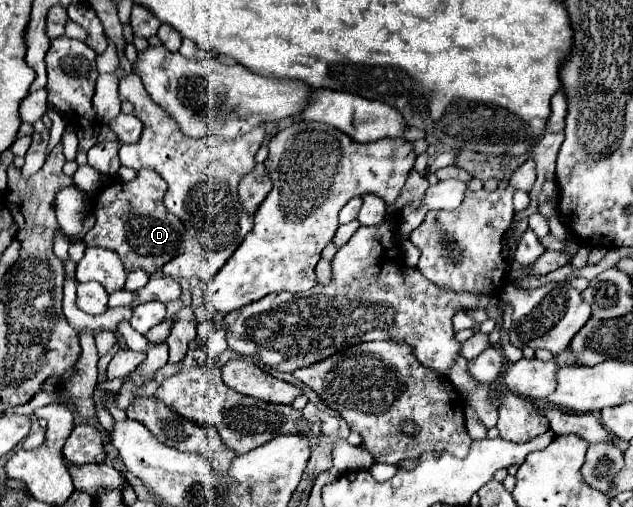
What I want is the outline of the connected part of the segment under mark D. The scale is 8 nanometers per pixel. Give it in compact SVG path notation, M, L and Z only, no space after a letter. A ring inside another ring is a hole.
M143 169L137 173L137 179L131 183L111 181L99 191L93 215L97 217L91 233L85 235L87 247L107 247L119 253L123 267L145 269L147 273L155 273L167 261L181 255L185 251L183 235L185 227L179 217L171 215L163 205L163 195L167 191L167 183L159 177L159 173L151 169Z

